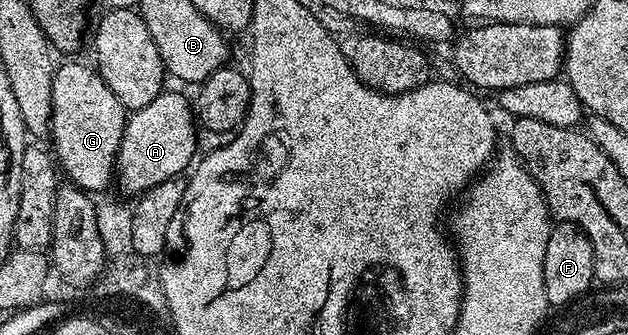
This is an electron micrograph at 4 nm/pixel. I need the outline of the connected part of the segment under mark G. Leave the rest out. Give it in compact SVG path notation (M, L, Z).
M63 63L56 67L51 87L49 140L55 143L53 156L62 175L67 175L74 187L82 188L88 194L96 194L110 184L112 187L115 159L128 115L127 109L117 102L117 94L105 86L94 67Z

